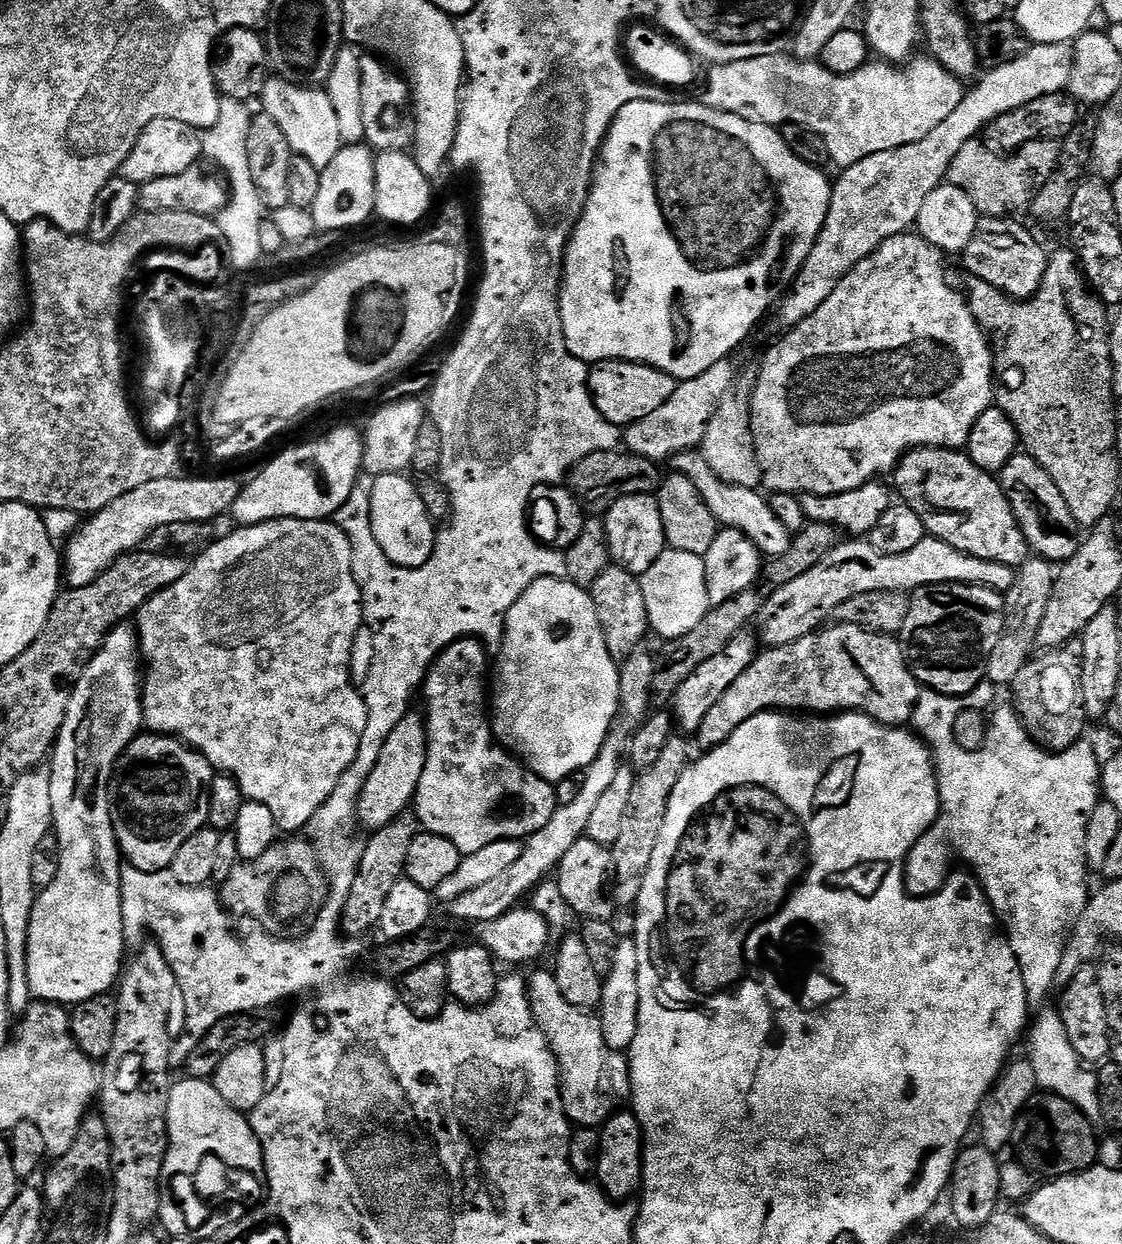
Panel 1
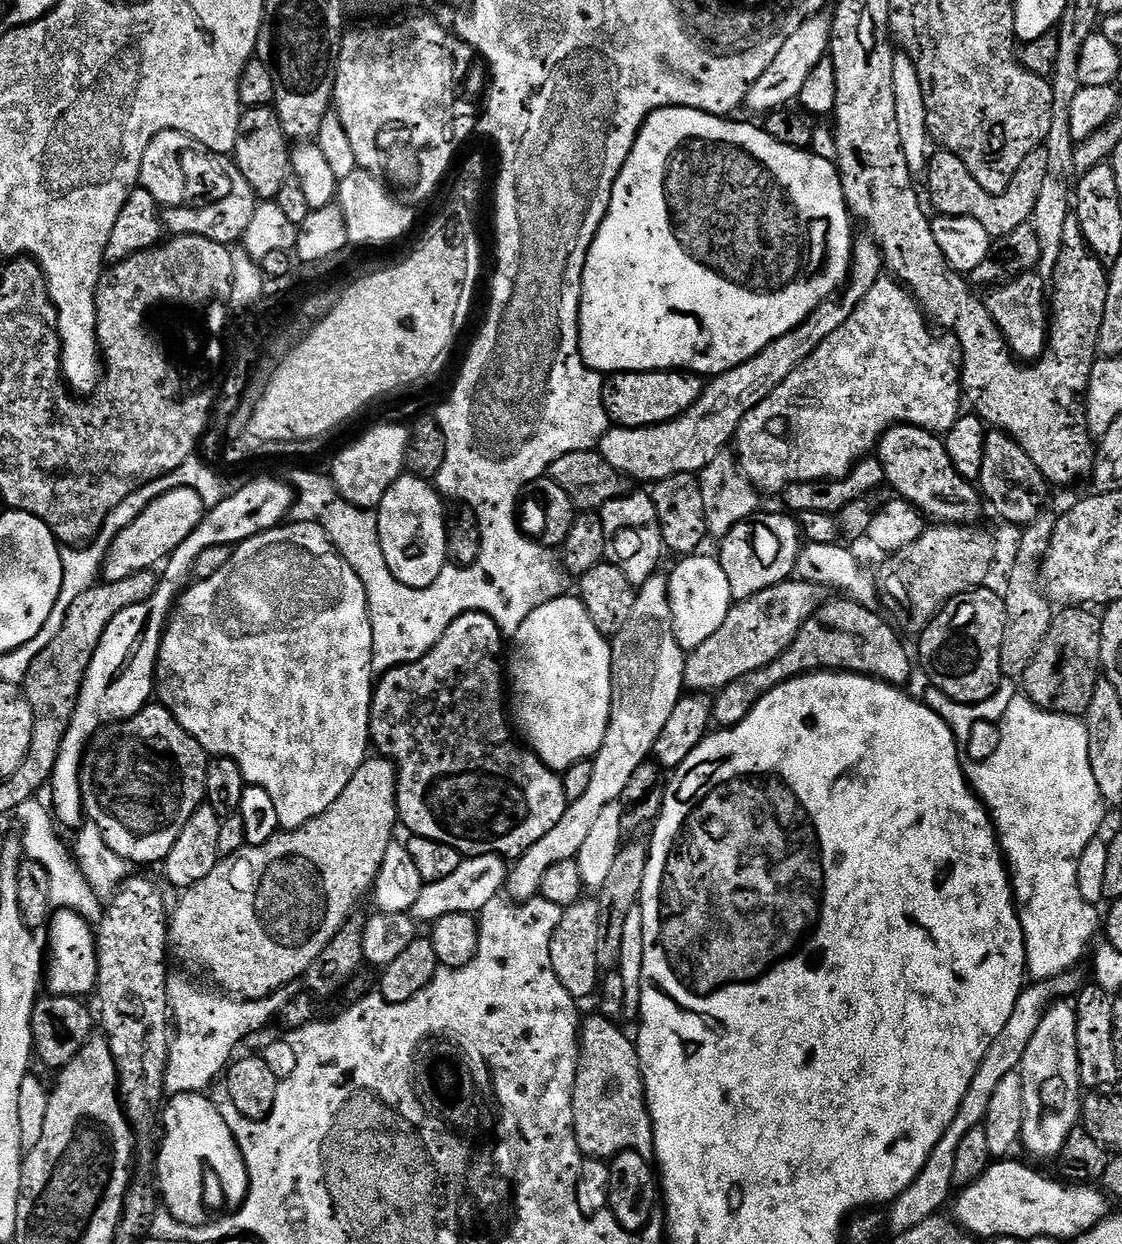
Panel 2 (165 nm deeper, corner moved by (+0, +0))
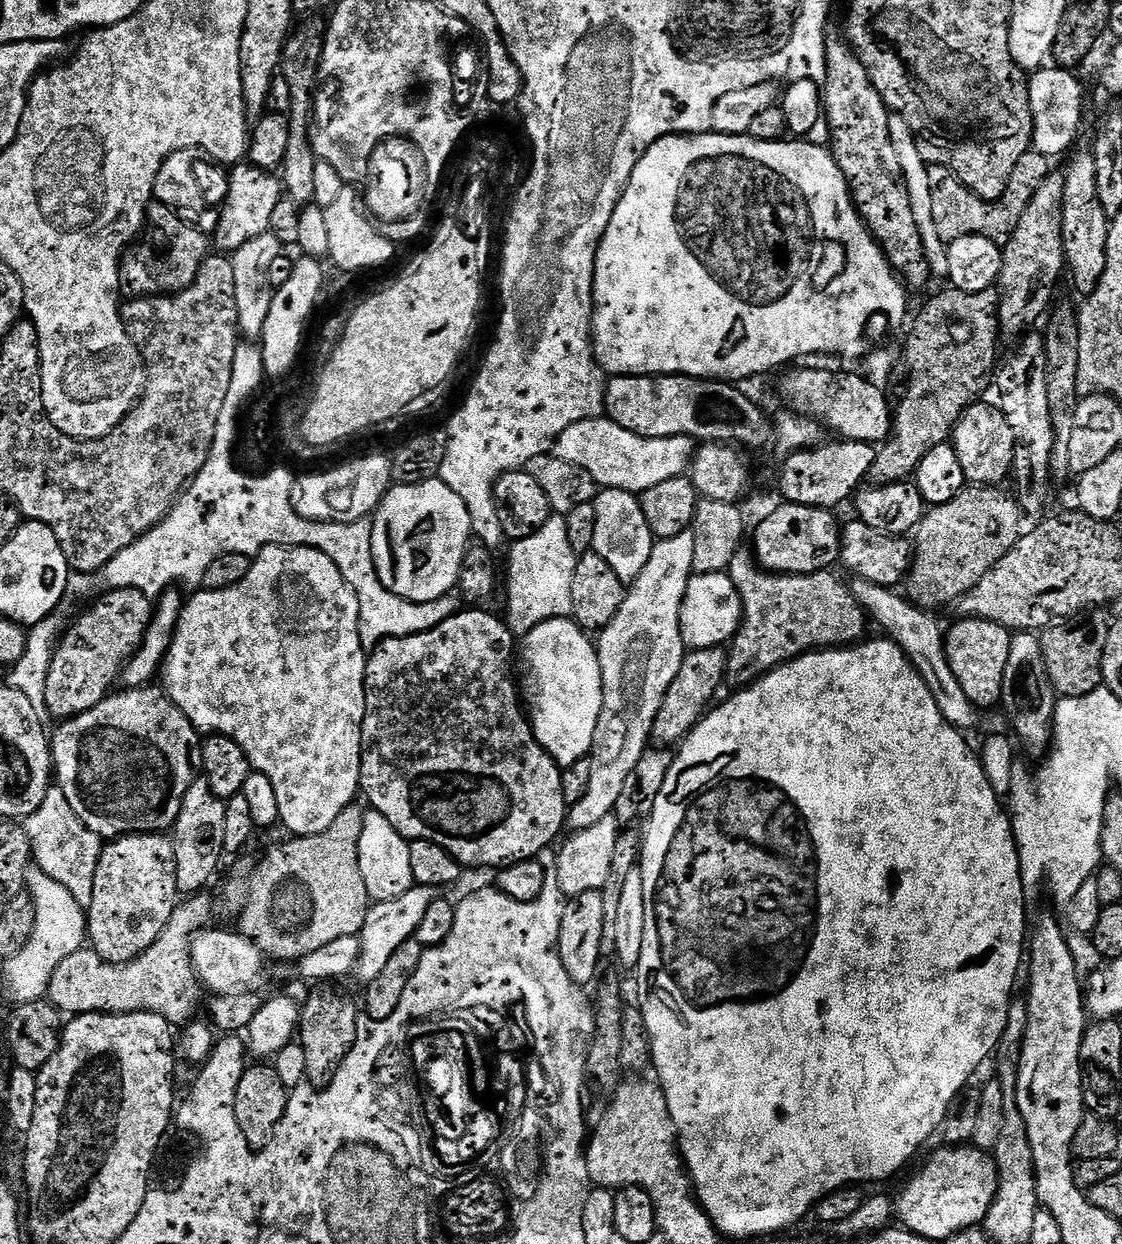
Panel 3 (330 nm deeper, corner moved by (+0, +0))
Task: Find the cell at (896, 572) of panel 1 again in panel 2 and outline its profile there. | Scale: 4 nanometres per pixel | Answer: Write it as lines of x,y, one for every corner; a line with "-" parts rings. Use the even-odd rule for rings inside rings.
799,578
783,580
780,584
770,586
770,590
762,590
745,600
737,600
726,614
726,622
702,642
702,646
691,649
684,657
684,686
692,694
715,694
720,689
730,686
734,678
742,678
742,674
750,674
750,670
762,670
774,658
778,658
798,638
802,626
826,603
825,589
818,584
811,584

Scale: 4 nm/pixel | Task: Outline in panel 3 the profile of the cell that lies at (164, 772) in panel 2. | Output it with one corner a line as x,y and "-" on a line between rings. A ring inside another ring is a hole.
152,687
129,688
110,694
101,704
86,710
81,716
63,721
57,727
60,729
56,733
53,731
50,736
55,783
62,790
62,794
66,794
66,802
70,802
70,810
74,810
74,814
78,814
78,818
82,818
85,826
104,842
115,840
117,836
126,836
133,832
158,832
164,834
169,830
175,829
176,819
182,810
182,798
186,798
186,790
190,790
190,786
202,772
201,733
186,718
186,714
182,714
182,710
178,710
178,706
174,706
174,702
163,687

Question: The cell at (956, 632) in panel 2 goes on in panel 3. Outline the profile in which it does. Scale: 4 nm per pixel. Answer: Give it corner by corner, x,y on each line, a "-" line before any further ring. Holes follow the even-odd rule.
960,618
957,624
947,629
944,645
946,658
950,662
950,670
954,670
954,678
958,678
958,686
962,686
966,698
977,709
997,707
1002,694
1002,682
1006,674
1006,662
1010,662
1010,646
1013,633
1007,628
998,626
998,622

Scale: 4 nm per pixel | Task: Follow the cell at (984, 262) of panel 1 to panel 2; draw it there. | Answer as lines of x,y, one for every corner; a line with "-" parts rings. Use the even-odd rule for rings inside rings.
1035,271
1023,272
1013,280
993,287
986,296
988,313
994,318
998,330
1004,335
1008,349
1021,362
1035,362
1044,355
1048,342
1050,308
1046,303
1045,277

